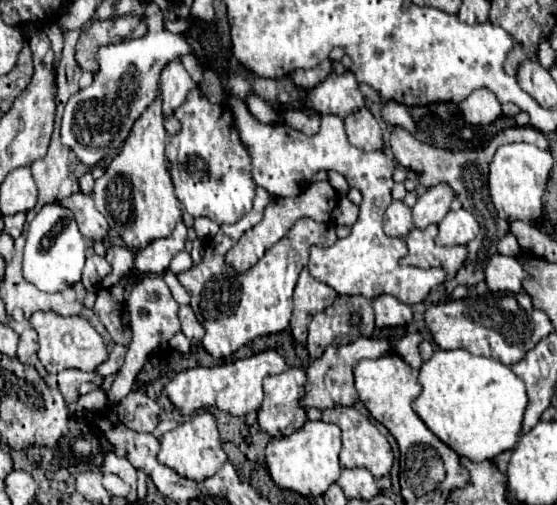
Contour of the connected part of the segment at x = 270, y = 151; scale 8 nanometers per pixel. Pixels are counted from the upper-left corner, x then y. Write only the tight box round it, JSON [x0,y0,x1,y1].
[228,96,446,306]

